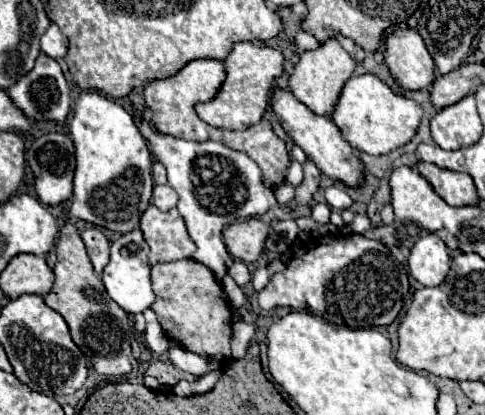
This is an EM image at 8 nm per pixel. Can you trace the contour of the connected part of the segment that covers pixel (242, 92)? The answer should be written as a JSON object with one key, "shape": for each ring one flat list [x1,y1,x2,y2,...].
{"shape":[[242,42,242,44,234,44,230,56,224,60,224,66,228,76,220,92,216,94,214,100,206,104,198,104,196,112,206,124,216,128,224,128,224,130,250,128,258,124,266,112,266,106,276,88,276,78,280,78,284,72,284,56,282,52,268,48,260,42]]}

